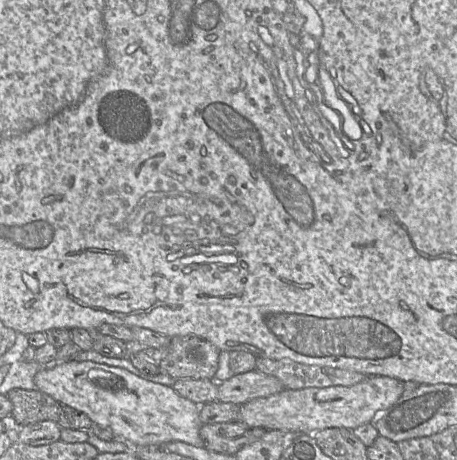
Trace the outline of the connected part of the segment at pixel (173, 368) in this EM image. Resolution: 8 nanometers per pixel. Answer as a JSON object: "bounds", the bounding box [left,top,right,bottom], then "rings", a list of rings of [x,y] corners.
{"bounds":[138,335,219,380],"rings":[[[195,335],[175,336],[166,347],[143,347],[138,353],[175,380],[214,379],[219,354],[219,349],[212,343]]]}

